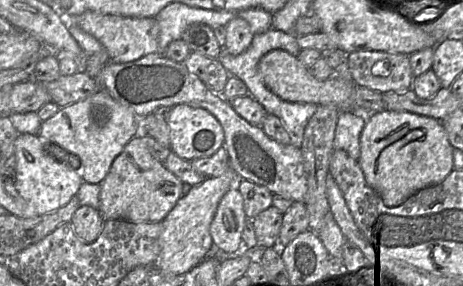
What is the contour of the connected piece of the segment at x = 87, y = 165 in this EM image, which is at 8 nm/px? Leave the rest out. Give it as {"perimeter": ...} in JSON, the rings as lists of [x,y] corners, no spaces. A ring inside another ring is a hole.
{"perimeter":[[[100,89],[85,100],[59,108],[52,117],[42,122],[39,135],[65,149],[68,156],[71,153],[78,155],[84,166],[83,181],[100,184],[126,144],[134,136],[144,137],[147,134],[140,131],[140,119],[131,108]]]}

